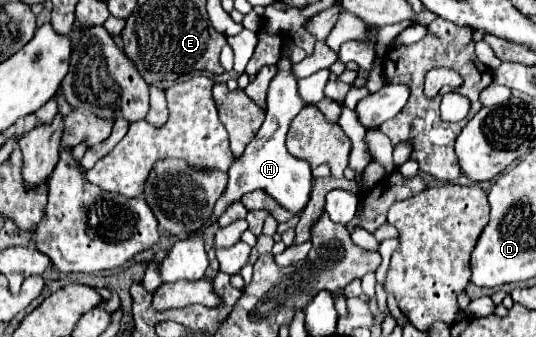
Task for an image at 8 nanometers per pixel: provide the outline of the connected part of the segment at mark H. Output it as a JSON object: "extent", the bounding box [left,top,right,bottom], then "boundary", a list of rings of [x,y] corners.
{"extent":[208,38,314,224],"boundary":[[[286,38],[286,44],[282,46],[282,56],[276,64],[278,72],[270,82],[268,88],[268,98],[266,98],[266,120],[262,124],[262,128],[258,130],[258,134],[254,136],[254,140],[246,146],[246,152],[242,154],[242,158],[238,158],[232,166],[230,166],[230,182],[226,186],[226,192],[220,196],[218,204],[214,206],[214,216],[210,218],[208,224],[216,222],[220,218],[220,214],[236,200],[240,200],[244,194],[254,192],[254,190],[264,190],[268,192],[280,206],[284,206],[286,210],[290,210],[292,214],[300,214],[306,204],[310,202],[310,194],[314,188],[314,178],[312,178],[312,168],[308,162],[294,158],[286,146],[286,132],[290,122],[296,118],[296,114],[306,106],[306,102],[298,96],[296,92],[296,76],[294,76],[294,62],[290,60],[292,48],[294,48],[294,40]]]}

